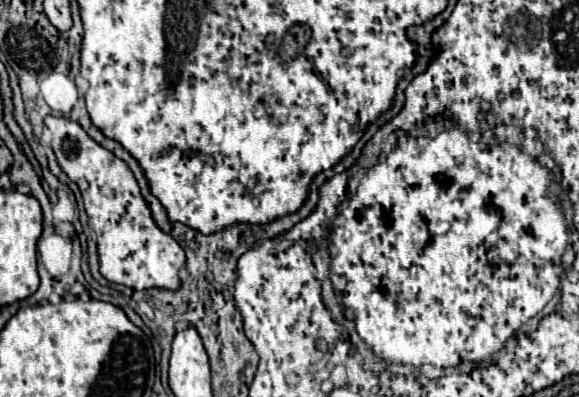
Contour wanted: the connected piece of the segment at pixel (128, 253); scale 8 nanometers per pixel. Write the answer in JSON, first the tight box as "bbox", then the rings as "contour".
{"bbox":[46,116,186,290],"contour":[[[48,116],[46,126],[52,132],[52,148],[58,164],[82,192],[88,224],[96,232],[98,240],[102,276],[134,290],[148,290],[154,286],[178,288],[178,270],[186,262],[182,246],[168,232],[162,232],[156,226],[128,164],[96,144],[74,120]]]}

